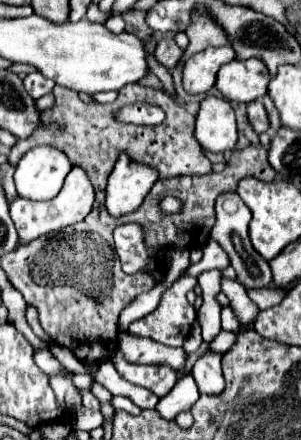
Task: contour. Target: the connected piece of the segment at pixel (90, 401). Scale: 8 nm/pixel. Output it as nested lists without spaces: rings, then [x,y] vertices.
[[[78,389],[82,398],[82,405],[94,411],[101,410],[100,401],[94,396],[91,391]]]

